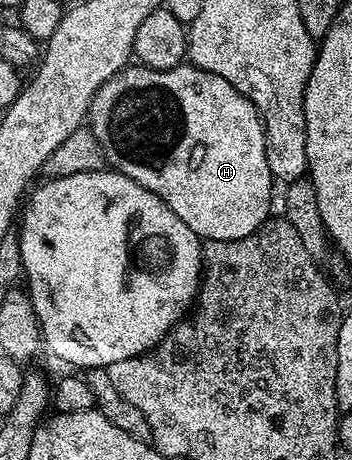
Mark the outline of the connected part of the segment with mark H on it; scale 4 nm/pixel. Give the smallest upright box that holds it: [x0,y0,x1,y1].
[86,62,273,240]

